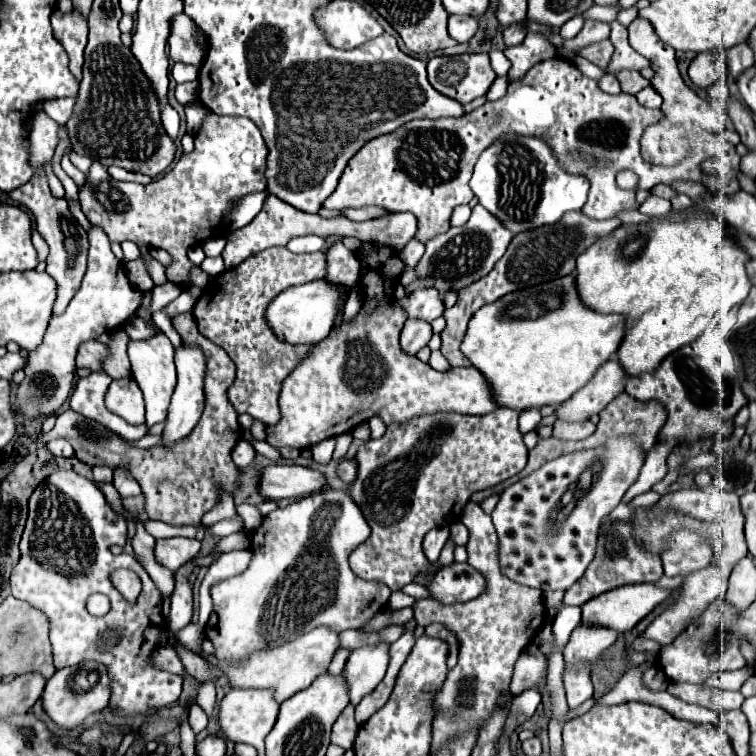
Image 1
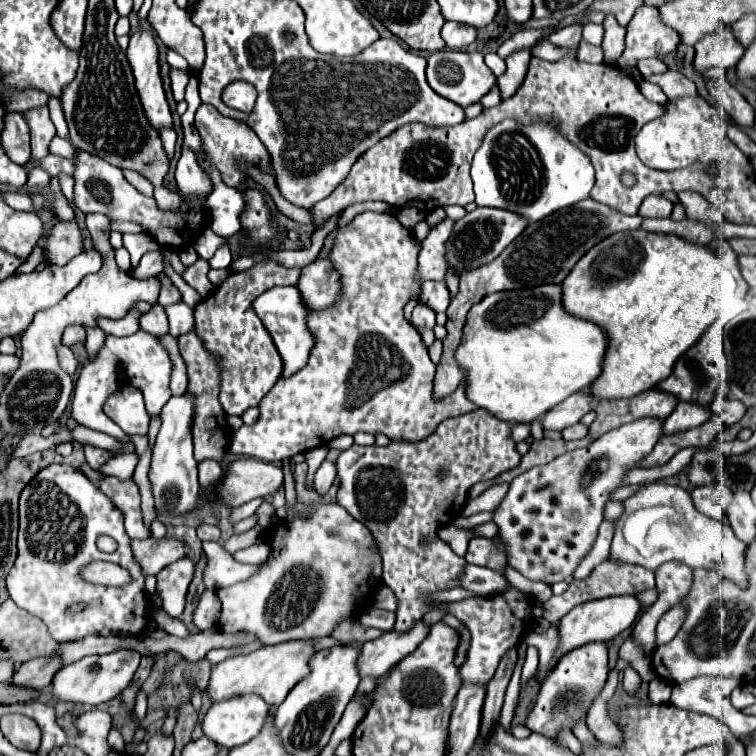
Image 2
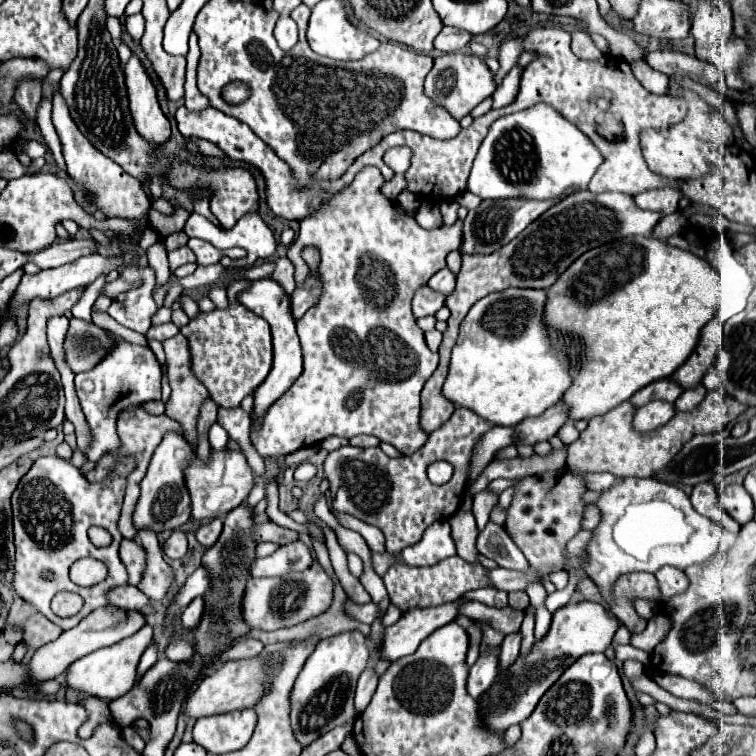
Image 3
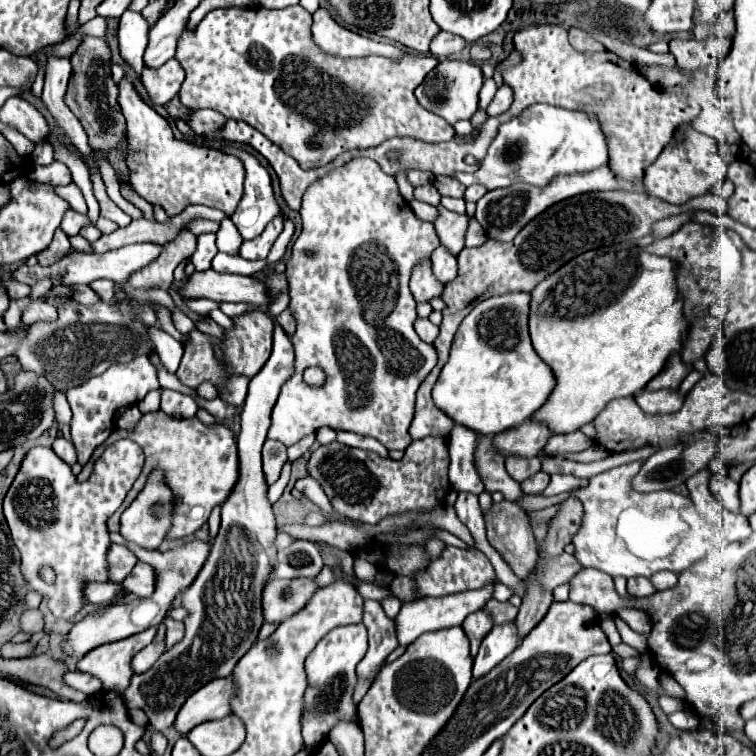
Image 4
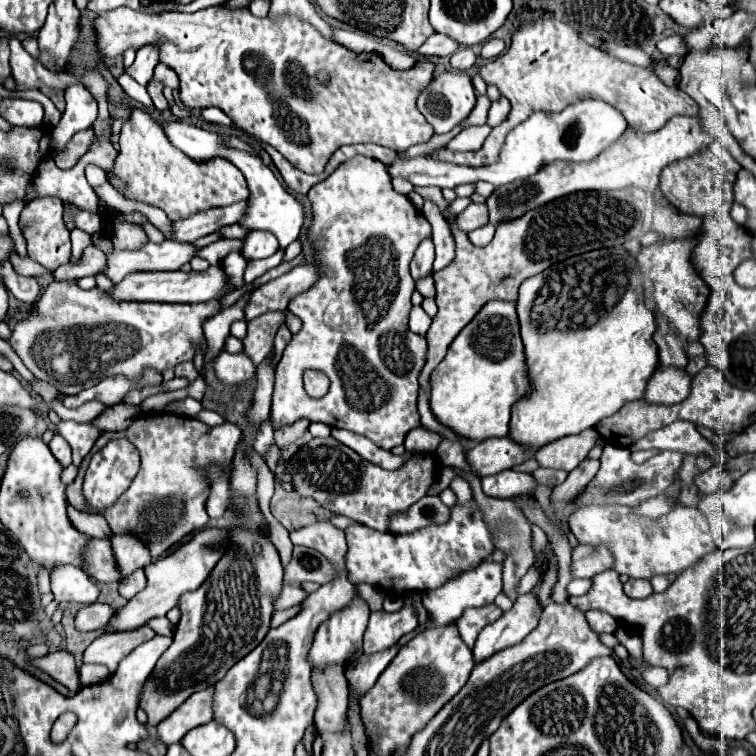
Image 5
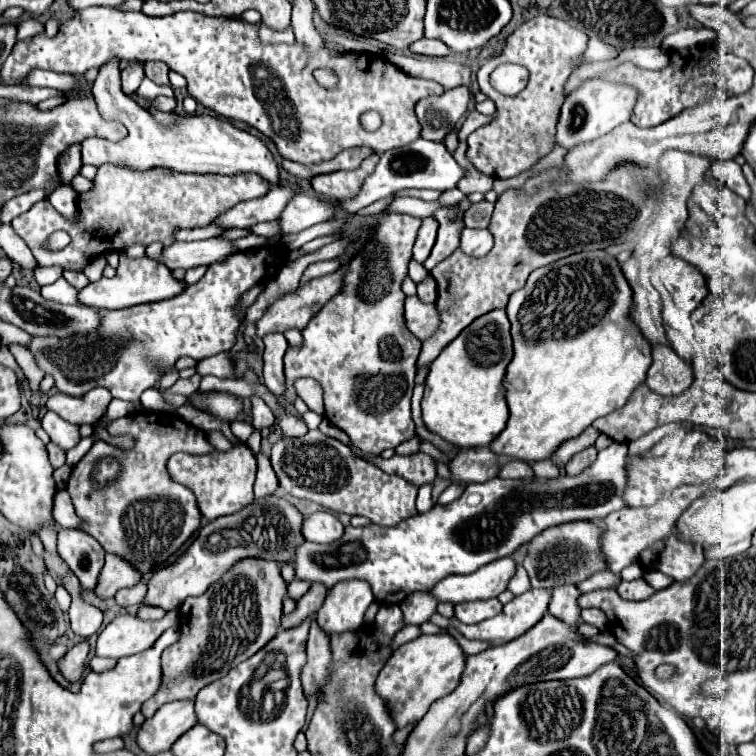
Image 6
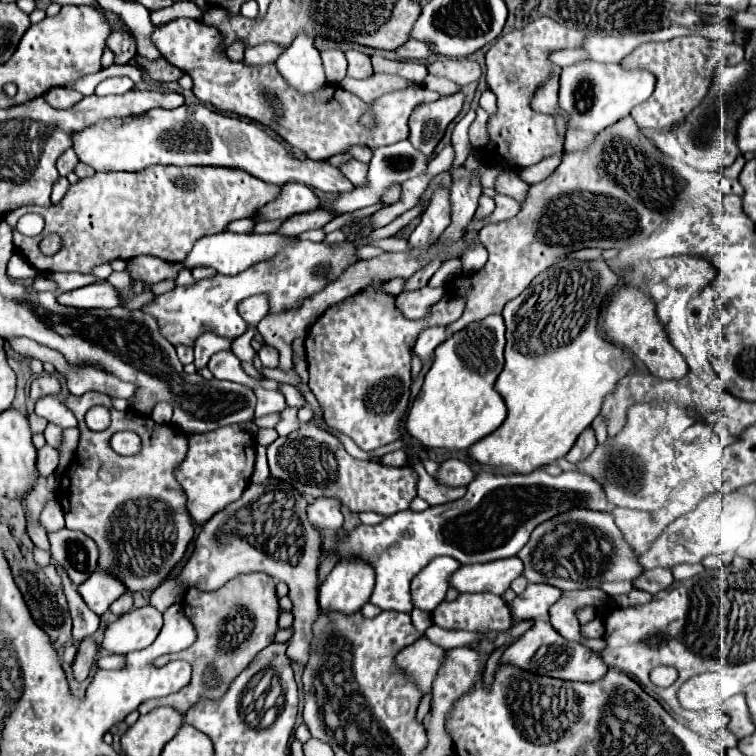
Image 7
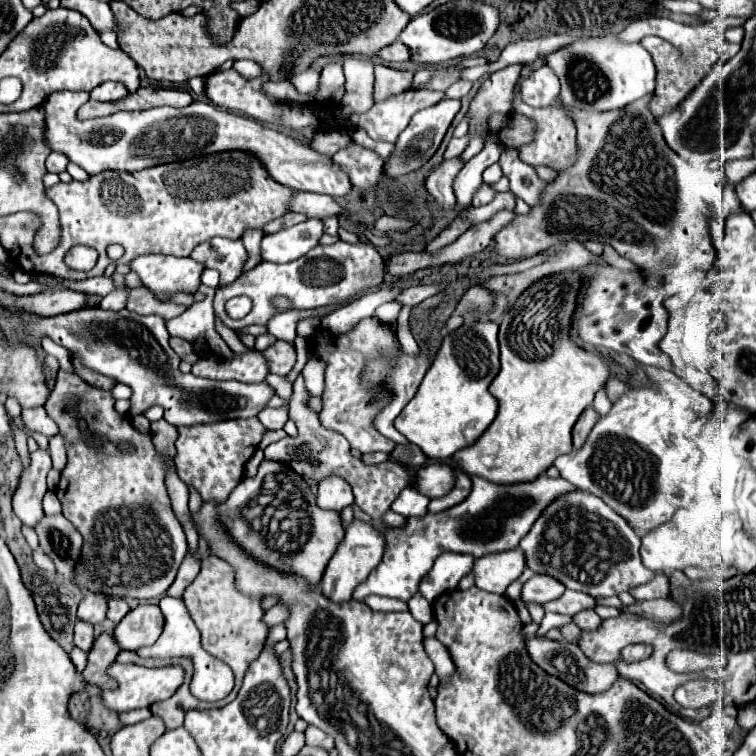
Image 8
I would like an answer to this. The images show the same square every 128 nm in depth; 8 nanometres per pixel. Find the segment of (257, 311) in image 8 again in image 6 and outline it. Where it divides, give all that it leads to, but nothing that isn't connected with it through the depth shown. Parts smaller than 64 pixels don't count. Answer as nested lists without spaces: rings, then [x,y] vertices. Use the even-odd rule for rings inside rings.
[[[262,246],[256,250],[246,250],[238,252],[232,256],[232,260],[224,264],[212,264],[208,266],[206,274],[192,286],[184,288],[174,298],[160,300],[160,302],[150,302],[150,304],[138,304],[130,306],[124,310],[98,310],[102,316],[102,326],[98,334],[92,336],[72,336],[68,340],[60,338],[32,338],[30,352],[34,354],[38,366],[54,376],[54,386],[70,396],[84,396],[90,388],[104,386],[110,390],[114,398],[126,400],[126,402],[140,402],[140,394],[156,386],[160,376],[168,372],[174,362],[180,356],[190,356],[194,360],[202,360],[206,356],[214,356],[220,352],[226,352],[234,346],[238,328],[242,324],[242,316],[236,312],[238,300],[244,292],[248,292],[256,284],[264,284],[268,278],[274,278],[280,266],[284,264],[286,254],[282,246]]]

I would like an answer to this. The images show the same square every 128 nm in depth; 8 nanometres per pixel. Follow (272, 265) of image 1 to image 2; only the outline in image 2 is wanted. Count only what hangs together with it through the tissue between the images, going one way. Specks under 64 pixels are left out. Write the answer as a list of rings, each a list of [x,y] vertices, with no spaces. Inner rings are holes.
[[[260,262],[246,272],[234,272],[220,288],[214,290],[204,302],[194,308],[194,332],[202,340],[204,348],[218,358],[220,366],[220,404],[226,414],[240,416],[246,408],[258,406],[258,402],[270,392],[282,374],[282,358],[252,308],[252,300],[258,292],[266,292],[272,286],[296,284],[300,276],[298,268],[282,268],[276,262]],[[270,272],[270,274],[266,274]],[[252,282],[264,284],[252,284]]]

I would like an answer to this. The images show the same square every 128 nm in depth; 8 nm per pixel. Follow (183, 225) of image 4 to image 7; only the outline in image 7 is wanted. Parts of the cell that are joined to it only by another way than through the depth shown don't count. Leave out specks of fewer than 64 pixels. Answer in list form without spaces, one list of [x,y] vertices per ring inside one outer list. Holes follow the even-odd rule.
[[[288,182],[280,196],[272,200],[272,204],[264,206],[258,214],[258,220],[276,220],[276,218],[290,218],[294,214],[302,212],[312,212],[320,206],[320,198],[312,192],[312,188],[298,184],[298,182]]]

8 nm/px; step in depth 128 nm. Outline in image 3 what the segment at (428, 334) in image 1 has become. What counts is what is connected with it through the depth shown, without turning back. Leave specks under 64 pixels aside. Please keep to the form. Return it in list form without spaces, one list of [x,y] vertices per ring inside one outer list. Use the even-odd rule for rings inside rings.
[[[428,284],[420,286],[412,298],[412,312],[416,318],[436,314],[436,310],[440,310],[442,306],[444,306],[444,294],[428,288]]]

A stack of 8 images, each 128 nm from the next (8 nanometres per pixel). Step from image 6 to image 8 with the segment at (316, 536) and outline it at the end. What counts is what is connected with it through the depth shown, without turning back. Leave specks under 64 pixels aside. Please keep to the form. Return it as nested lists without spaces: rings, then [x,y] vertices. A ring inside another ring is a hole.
[[[326,476],[318,484],[318,504],[328,510],[342,510],[344,506],[354,504],[350,484],[340,476]]]

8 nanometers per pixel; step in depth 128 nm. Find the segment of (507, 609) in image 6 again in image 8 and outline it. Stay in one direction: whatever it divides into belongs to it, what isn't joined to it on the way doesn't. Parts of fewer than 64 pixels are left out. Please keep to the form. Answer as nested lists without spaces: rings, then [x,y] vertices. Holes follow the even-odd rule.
[[[534,574],[522,588],[522,600],[524,602],[536,602],[536,604],[546,604],[550,600],[556,600],[564,594],[564,584],[560,580],[554,580],[552,576],[544,574]]]

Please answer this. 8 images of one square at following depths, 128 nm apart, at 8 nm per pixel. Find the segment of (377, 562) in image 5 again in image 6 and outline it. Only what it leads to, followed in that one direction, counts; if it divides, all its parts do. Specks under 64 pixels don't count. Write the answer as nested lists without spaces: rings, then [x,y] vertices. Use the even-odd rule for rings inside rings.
[[[612,442],[608,448],[598,452],[598,458],[584,472],[576,476],[568,476],[568,474],[562,474],[558,478],[534,476],[530,480],[494,478],[482,484],[468,484],[458,500],[446,506],[436,504],[432,510],[424,514],[414,514],[396,526],[378,526],[378,524],[370,524],[364,528],[348,526],[342,538],[330,544],[306,542],[296,552],[296,578],[308,582],[318,580],[324,582],[328,588],[332,588],[340,580],[362,578],[370,582],[375,601],[380,604],[400,604],[410,592],[432,588],[436,582],[440,582],[450,574],[470,574],[484,564],[510,556],[548,526],[556,526],[572,520],[596,520],[608,516],[614,510],[620,510],[624,506],[622,492],[626,488],[626,462],[628,462],[626,454],[628,454],[626,444]]]

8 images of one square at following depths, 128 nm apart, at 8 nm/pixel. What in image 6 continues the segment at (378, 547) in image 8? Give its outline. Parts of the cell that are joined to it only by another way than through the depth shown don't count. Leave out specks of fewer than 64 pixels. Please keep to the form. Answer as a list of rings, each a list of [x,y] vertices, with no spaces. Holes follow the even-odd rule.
[[[340,580],[328,590],[322,608],[316,612],[316,620],[326,634],[358,630],[372,602],[372,588],[366,580]]]

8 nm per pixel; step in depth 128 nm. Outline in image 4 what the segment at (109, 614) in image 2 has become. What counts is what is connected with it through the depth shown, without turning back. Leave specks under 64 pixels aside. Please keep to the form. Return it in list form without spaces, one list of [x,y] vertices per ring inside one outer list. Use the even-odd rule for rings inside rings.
[[[118,440],[96,460],[86,482],[78,482],[70,466],[50,448],[34,446],[24,456],[20,470],[4,498],[4,516],[22,554],[22,574],[28,586],[48,598],[48,608],[58,618],[72,618],[84,602],[84,582],[108,580],[108,528],[106,520],[120,508],[128,490],[140,476],[144,454],[132,440]],[[38,568],[54,568],[54,584],[46,584]]]

